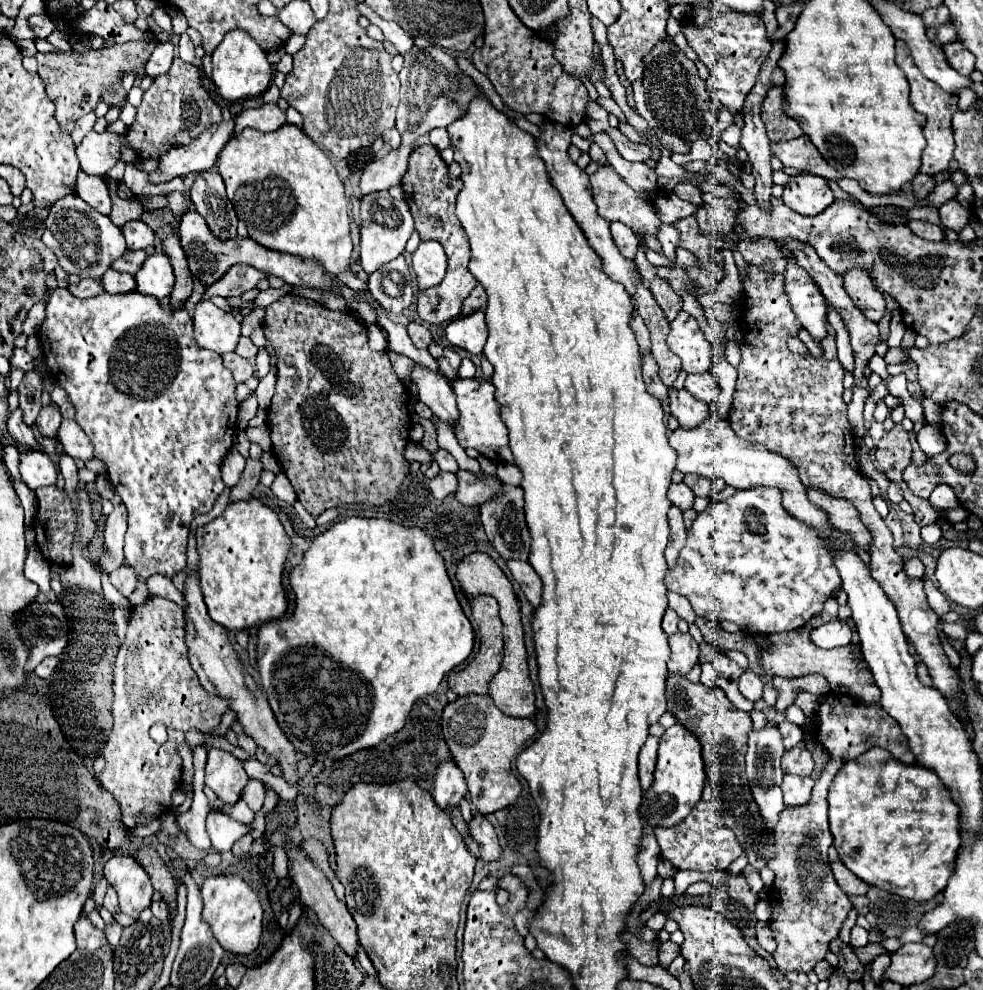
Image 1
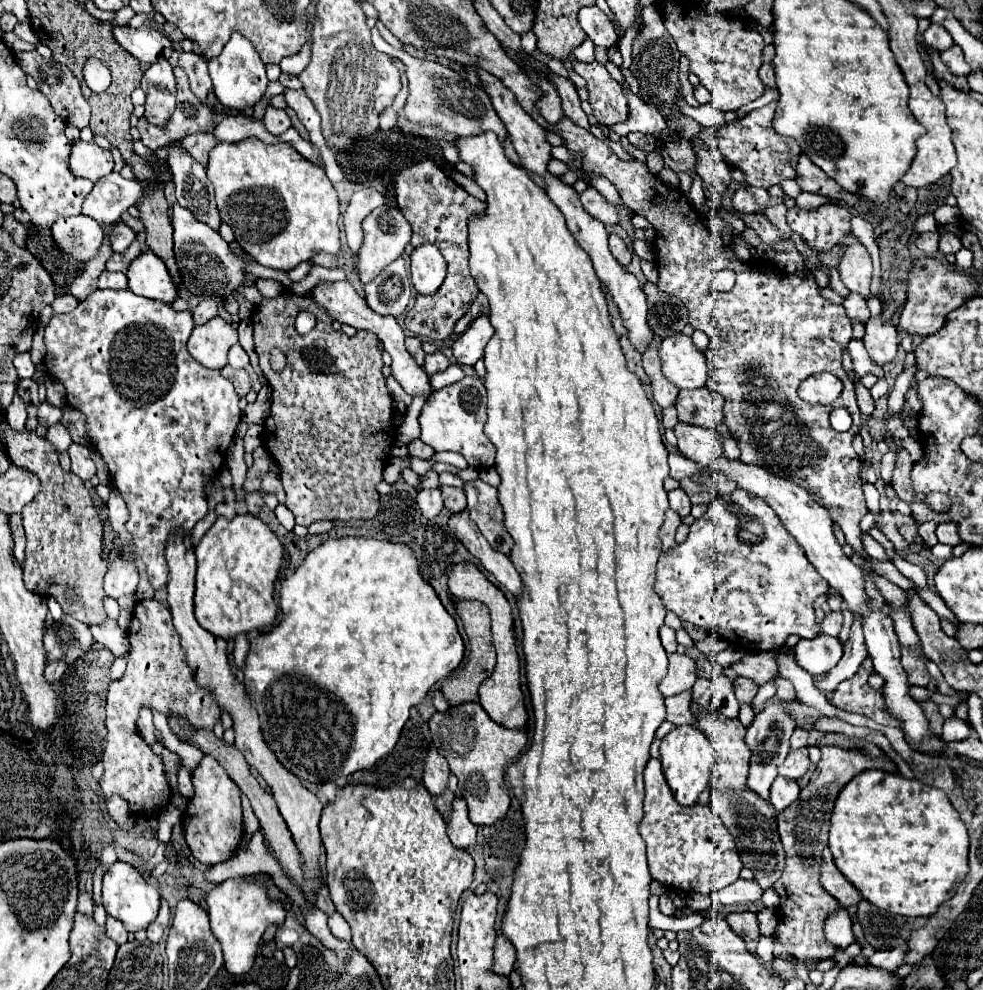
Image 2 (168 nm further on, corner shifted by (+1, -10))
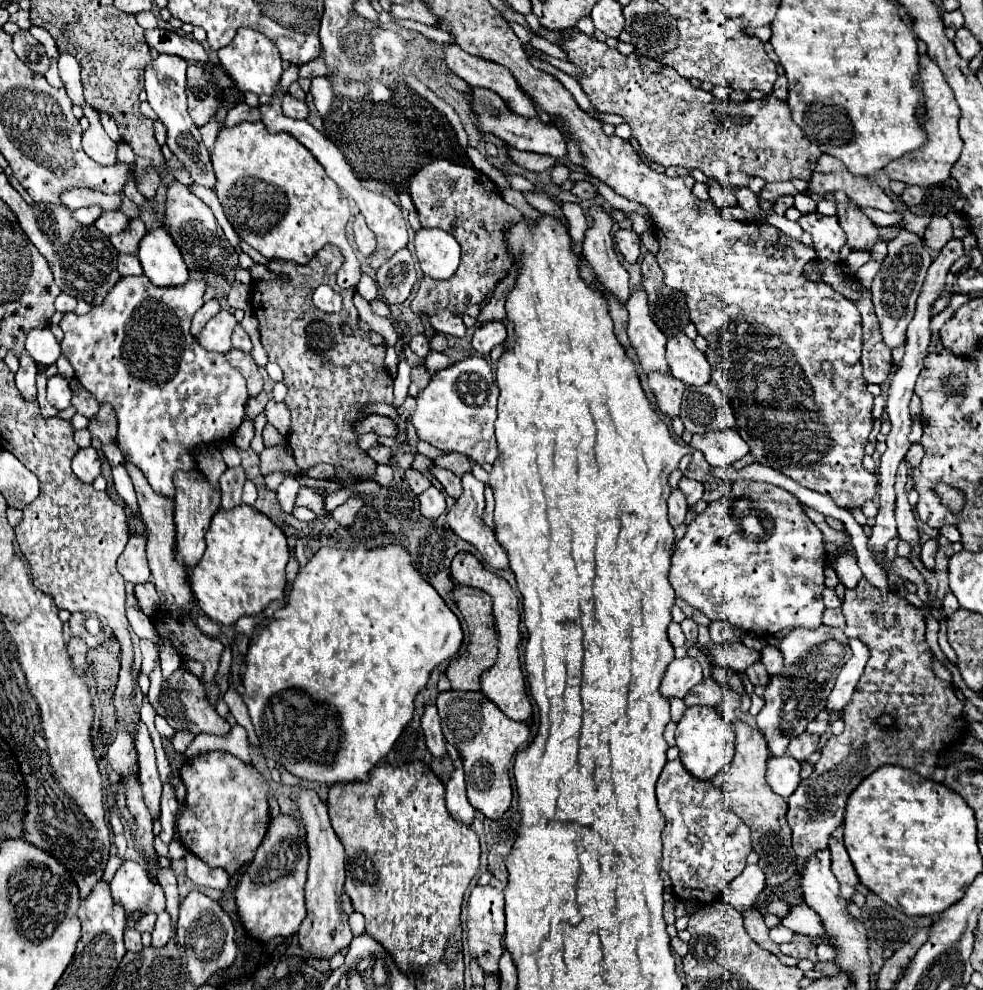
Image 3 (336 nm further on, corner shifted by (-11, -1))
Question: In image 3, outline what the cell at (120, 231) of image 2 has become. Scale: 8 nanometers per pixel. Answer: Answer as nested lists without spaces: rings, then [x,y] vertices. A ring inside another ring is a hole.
[[[114,211],[114,213],[102,213],[102,217],[98,217],[98,221],[94,221],[94,227],[98,231],[102,231],[104,235],[116,235],[122,233],[128,225],[128,217],[122,211]]]

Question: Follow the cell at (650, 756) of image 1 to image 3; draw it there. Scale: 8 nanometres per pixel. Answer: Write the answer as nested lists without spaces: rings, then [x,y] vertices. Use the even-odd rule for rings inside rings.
[[[678,759],[664,765],[656,783],[656,797],[666,817],[666,827],[662,831],[662,869],[672,879],[674,895],[680,901],[716,901],[722,889],[746,867],[746,857],[752,851],[750,829],[732,809],[726,809],[720,787],[714,787],[712,781],[696,781]]]

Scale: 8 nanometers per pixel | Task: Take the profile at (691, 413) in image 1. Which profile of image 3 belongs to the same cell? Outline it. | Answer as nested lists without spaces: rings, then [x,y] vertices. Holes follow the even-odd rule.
[[[710,431],[706,435],[694,435],[690,445],[704,453],[704,459],[712,467],[730,467],[734,461],[742,459],[748,453],[746,441],[732,431]]]

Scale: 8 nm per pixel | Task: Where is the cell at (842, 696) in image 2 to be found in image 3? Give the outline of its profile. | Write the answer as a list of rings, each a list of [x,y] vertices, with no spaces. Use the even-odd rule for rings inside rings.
[[[862,577],[854,589],[846,589],[842,611],[846,617],[844,633],[850,639],[852,637],[860,639],[870,649],[870,661],[866,663],[866,669],[856,685],[852,701],[842,711],[842,721],[846,725],[844,733],[830,737],[826,741],[822,757],[814,765],[814,773],[808,779],[802,779],[798,789],[788,799],[788,825],[792,829],[792,845],[798,855],[800,871],[806,861],[806,855],[828,847],[826,841],[830,833],[842,825],[846,799],[862,783],[862,779],[866,779],[872,771],[876,771],[882,765],[900,765],[926,779],[932,779],[932,773],[938,765],[938,751],[950,745],[956,739],[956,735],[966,733],[966,721],[962,715],[964,705],[954,695],[950,683],[940,681],[932,671],[932,653],[924,637],[926,623],[920,609],[916,609],[908,599],[898,595],[898,591],[890,589],[888,593],[882,593],[878,587],[870,585]],[[882,715],[890,715],[898,729],[884,731],[882,725],[878,725],[878,719]]]

